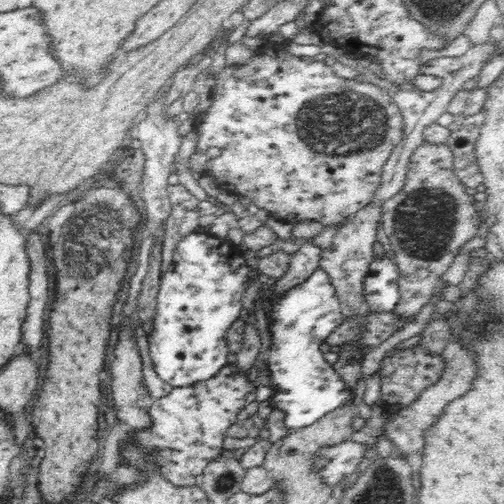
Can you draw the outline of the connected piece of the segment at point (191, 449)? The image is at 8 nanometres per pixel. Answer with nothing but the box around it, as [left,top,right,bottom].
[127,364,256,488]

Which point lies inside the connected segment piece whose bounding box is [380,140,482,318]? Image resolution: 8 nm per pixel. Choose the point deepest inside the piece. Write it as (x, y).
(427, 222)

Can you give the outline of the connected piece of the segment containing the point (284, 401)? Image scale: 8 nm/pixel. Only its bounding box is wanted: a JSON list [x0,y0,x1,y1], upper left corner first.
[263,268,354,430]

